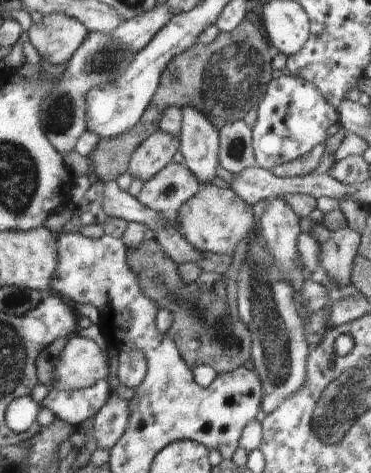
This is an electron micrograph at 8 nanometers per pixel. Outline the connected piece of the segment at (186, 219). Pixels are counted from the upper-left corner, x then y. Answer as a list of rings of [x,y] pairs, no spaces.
[[[209,183],[175,212],[175,229],[202,253],[234,253],[239,241],[254,232],[253,210],[230,188]]]

